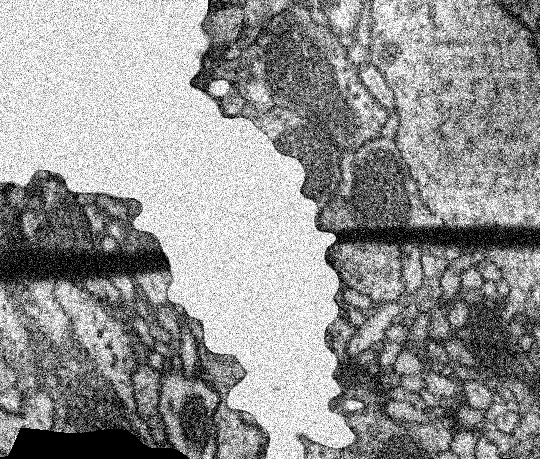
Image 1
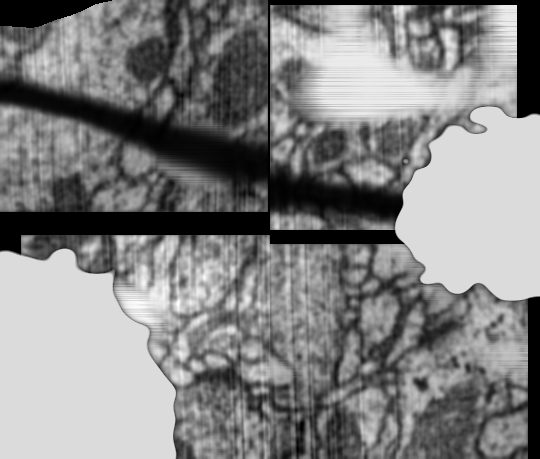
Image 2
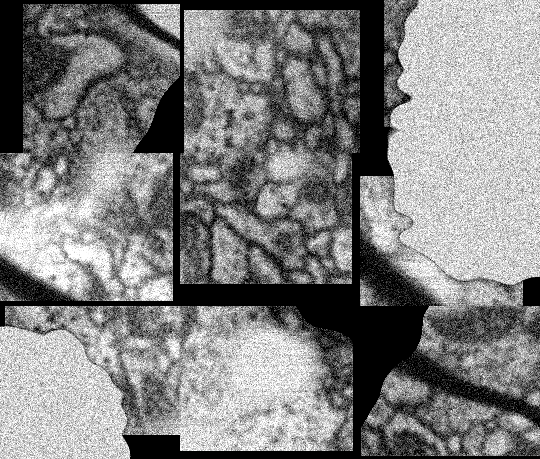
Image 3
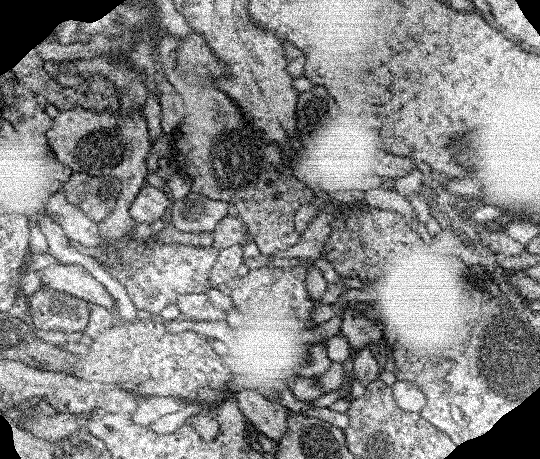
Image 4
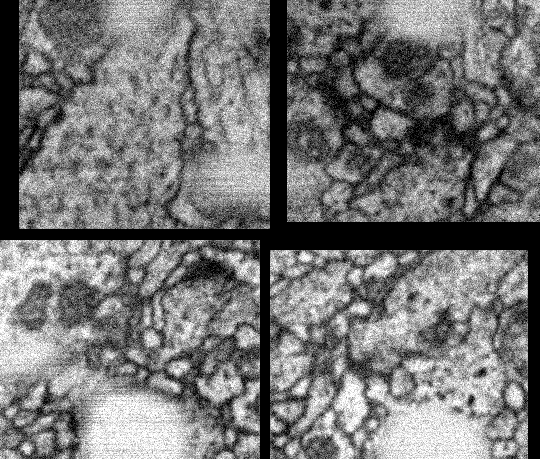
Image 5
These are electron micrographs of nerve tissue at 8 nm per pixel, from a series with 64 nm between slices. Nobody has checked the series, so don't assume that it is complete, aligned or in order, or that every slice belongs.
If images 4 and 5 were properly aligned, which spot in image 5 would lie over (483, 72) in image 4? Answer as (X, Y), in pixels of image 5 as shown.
(43, 222)

